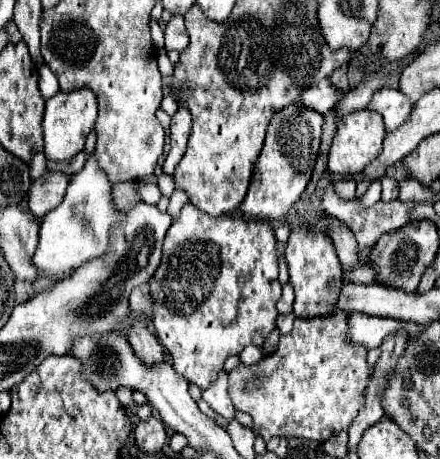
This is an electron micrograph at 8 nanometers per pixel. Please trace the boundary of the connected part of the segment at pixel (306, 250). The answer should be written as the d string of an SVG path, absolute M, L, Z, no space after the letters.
M303 225L295 227L285 245L285 261L289 267L289 283L295 289L295 315L297 317L321 317L333 313L341 289L341 263L331 245L331 239L323 233L313 233Z

